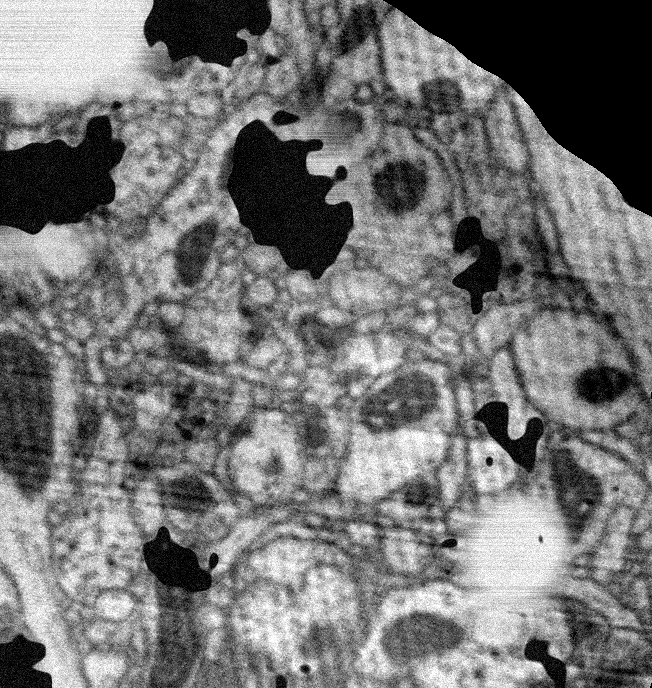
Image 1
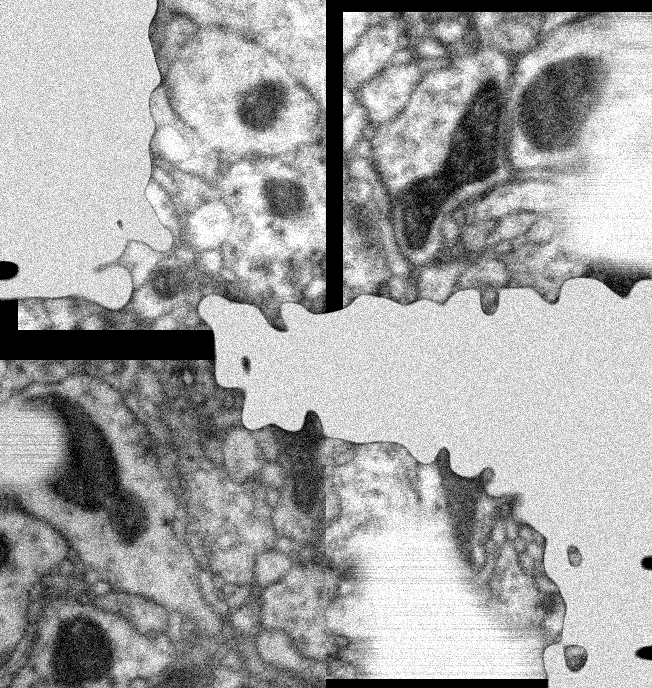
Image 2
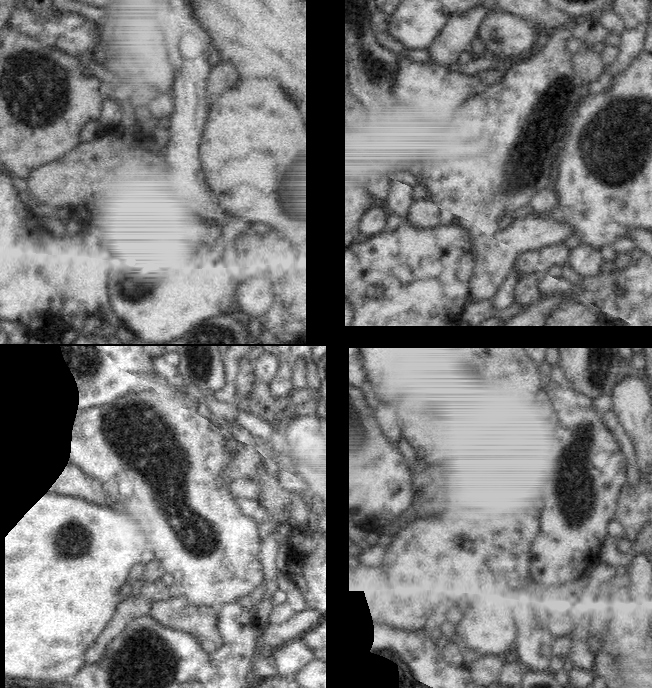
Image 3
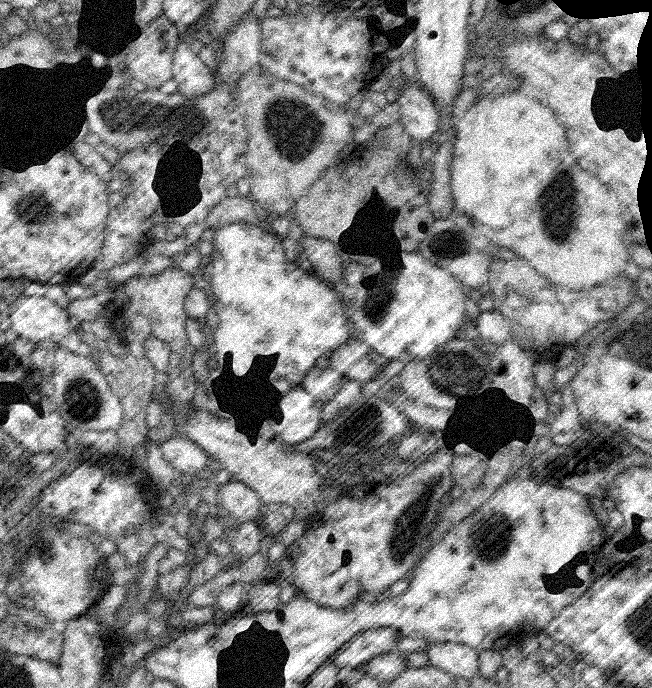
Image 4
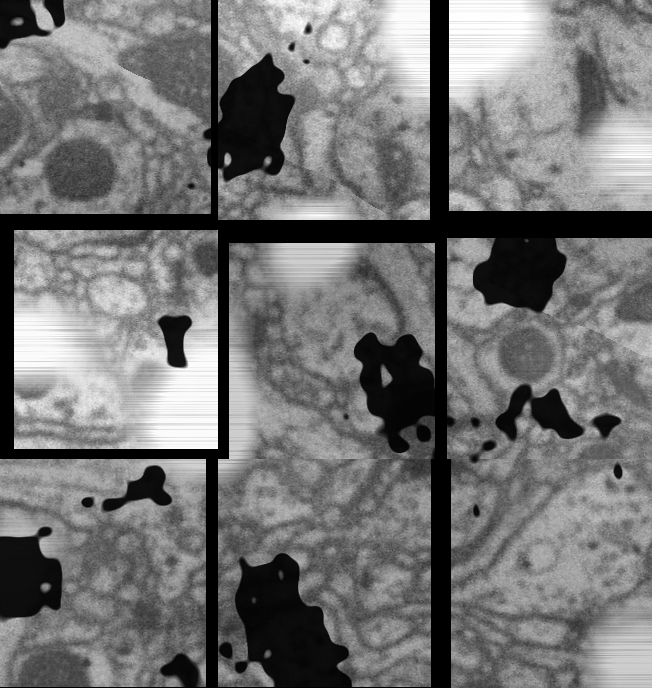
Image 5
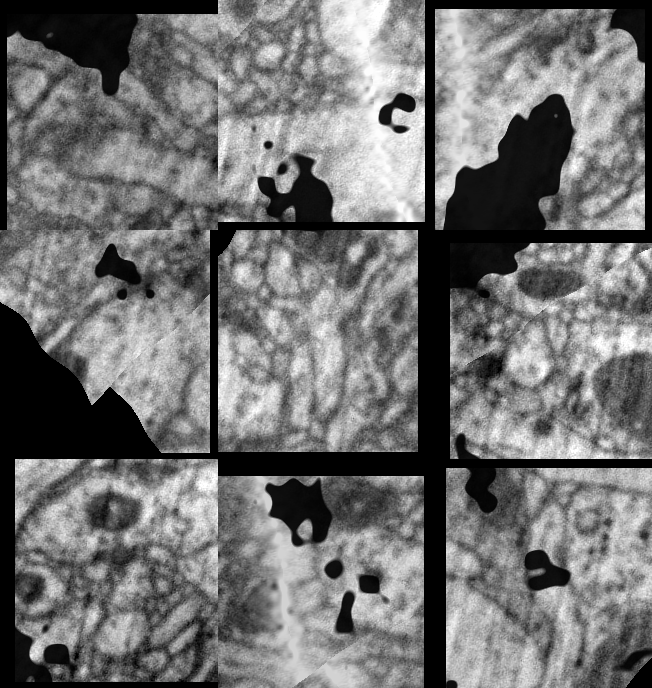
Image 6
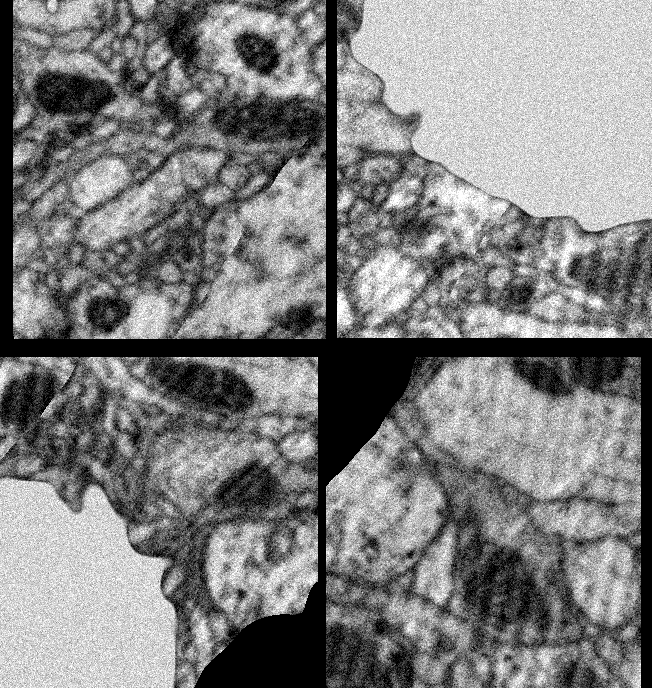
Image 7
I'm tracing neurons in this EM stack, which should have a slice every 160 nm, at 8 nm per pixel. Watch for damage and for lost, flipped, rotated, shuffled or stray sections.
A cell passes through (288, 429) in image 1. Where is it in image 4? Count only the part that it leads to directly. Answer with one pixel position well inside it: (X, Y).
(296, 418)

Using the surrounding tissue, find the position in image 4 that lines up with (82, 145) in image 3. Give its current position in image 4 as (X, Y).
(341, 175)

